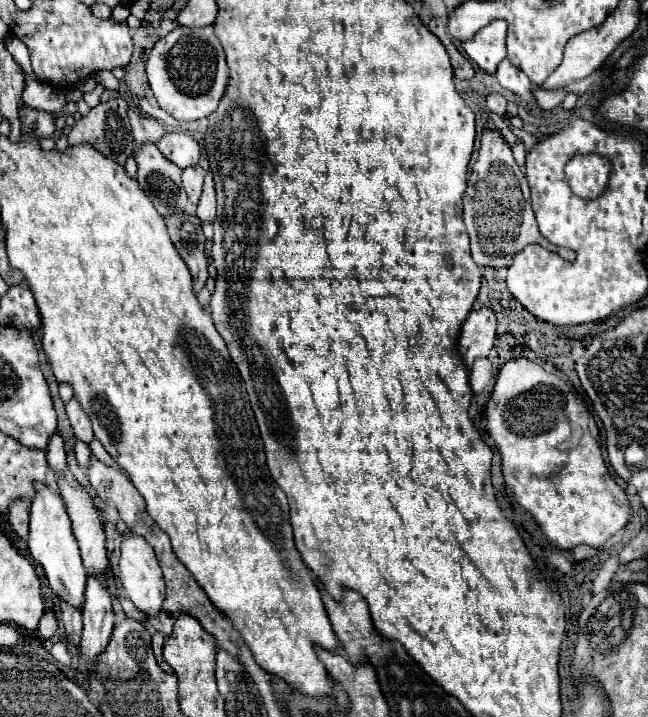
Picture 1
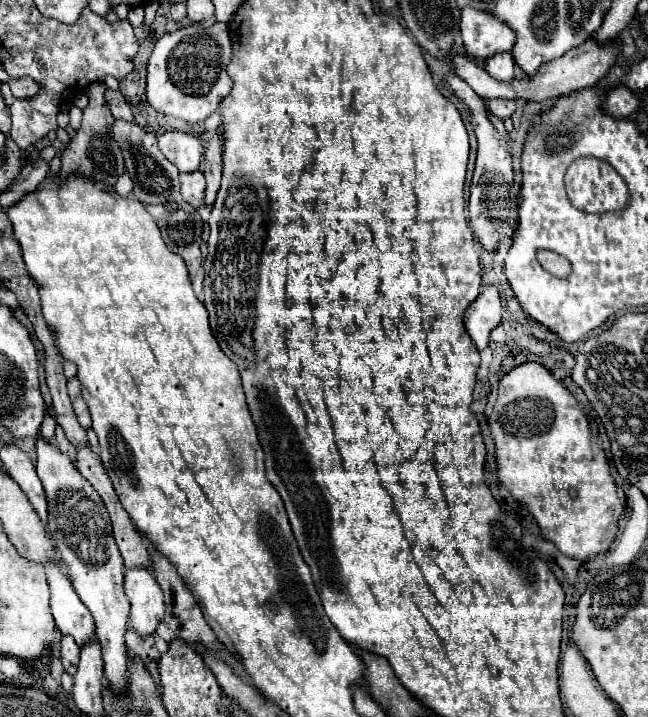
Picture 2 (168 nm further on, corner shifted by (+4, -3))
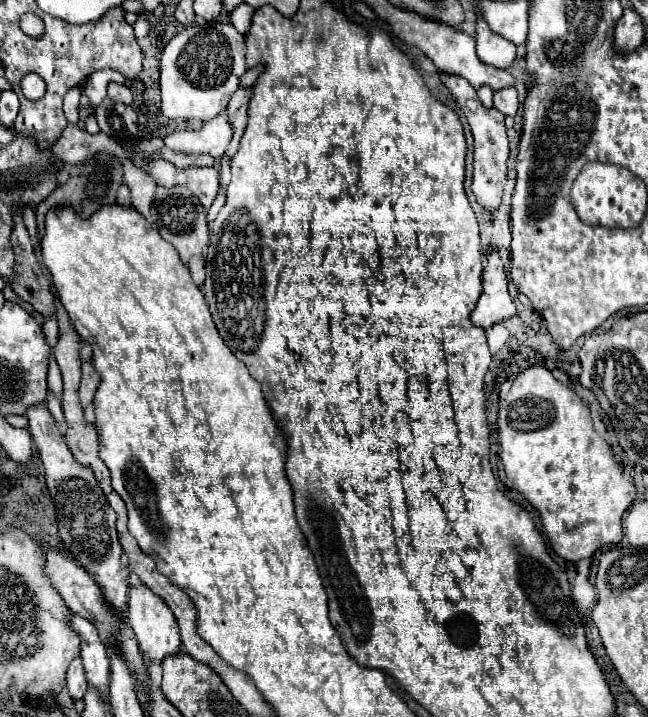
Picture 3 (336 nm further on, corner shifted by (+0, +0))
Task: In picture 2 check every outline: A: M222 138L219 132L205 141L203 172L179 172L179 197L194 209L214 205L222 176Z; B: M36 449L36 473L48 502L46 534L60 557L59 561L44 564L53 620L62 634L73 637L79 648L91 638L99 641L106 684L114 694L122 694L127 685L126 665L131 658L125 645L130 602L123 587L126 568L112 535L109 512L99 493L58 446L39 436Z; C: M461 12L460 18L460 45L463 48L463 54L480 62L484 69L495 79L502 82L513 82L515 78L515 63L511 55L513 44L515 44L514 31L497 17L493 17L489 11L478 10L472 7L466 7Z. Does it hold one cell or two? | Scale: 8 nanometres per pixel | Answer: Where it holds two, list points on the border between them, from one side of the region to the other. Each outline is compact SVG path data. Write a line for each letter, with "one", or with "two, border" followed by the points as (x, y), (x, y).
A: two, border (202, 172), (205, 179), (203, 204)
B: two, border (59, 560), (77, 596), (90, 612), (93, 619), (95, 636)
C: two, border (509, 52), (498, 52), (491, 56), (483, 65)

